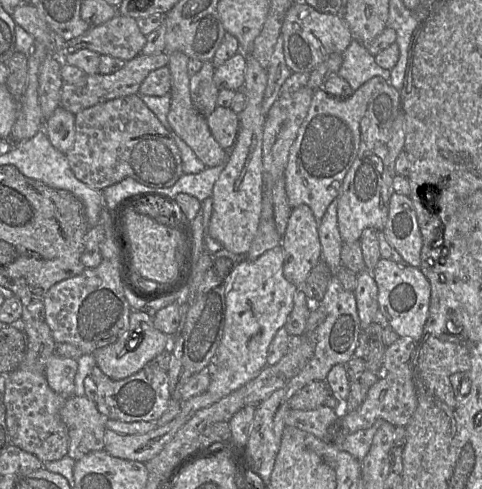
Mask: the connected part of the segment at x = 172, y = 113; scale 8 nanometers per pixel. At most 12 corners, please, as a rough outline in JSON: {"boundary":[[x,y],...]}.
{"boundary":[[169,54],[173,131],[206,167],[228,152],[190,95],[189,58]]}

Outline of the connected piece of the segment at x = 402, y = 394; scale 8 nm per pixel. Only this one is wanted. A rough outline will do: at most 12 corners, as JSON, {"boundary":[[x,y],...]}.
{"boundary":[[409,363],[378,373],[363,403],[341,417],[346,432],[377,420],[405,426],[417,408]]}

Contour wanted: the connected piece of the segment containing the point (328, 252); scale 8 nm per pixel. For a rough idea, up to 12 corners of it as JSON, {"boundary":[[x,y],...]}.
{"boundary":[[338,197],[318,225],[321,260],[341,265],[343,240],[337,220]]}

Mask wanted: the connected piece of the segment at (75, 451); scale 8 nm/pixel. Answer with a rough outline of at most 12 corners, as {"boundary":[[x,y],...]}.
{"boundary":[[71,396],[60,409],[75,461],[104,450],[106,418],[94,401]]}

